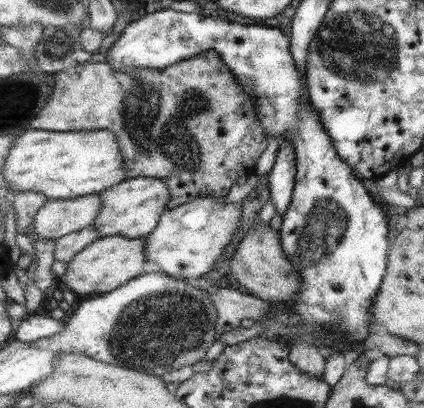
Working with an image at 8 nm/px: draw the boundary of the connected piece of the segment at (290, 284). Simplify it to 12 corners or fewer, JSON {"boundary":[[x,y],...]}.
{"boundary":[[258,221],[228,259],[230,284],[288,304],[301,276]]}

